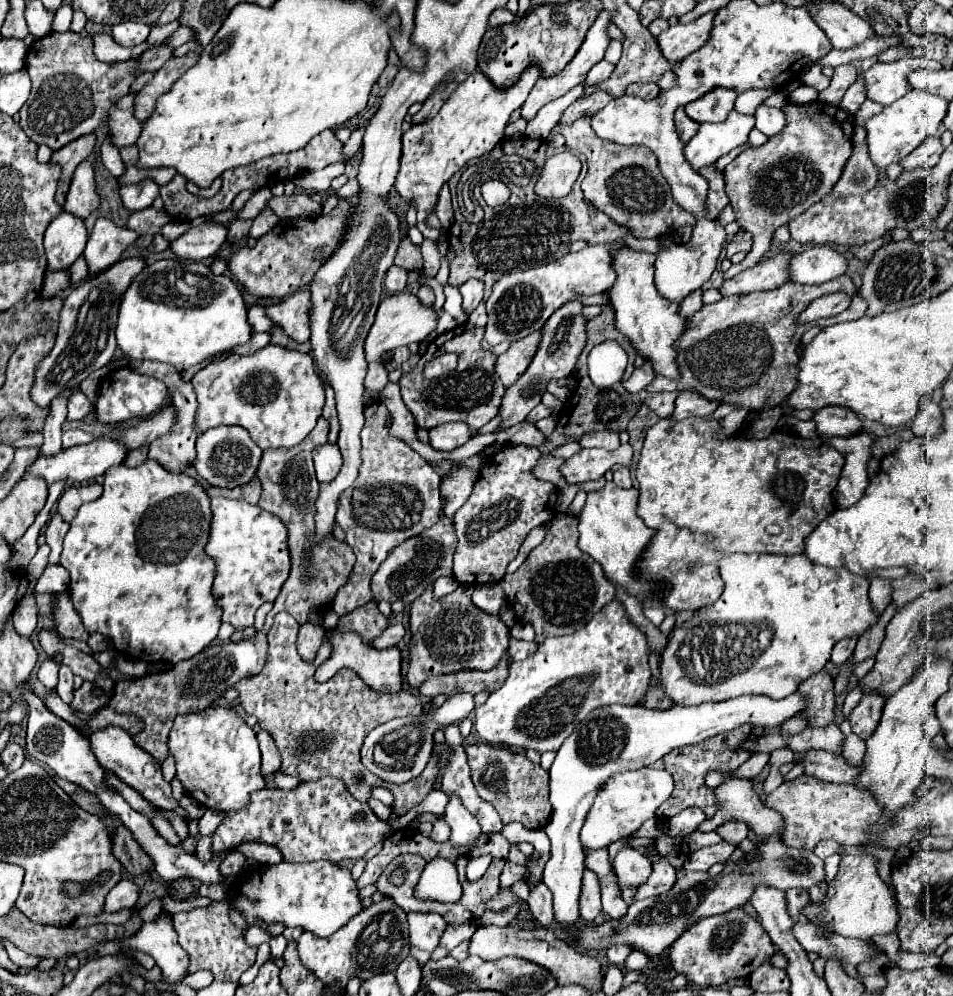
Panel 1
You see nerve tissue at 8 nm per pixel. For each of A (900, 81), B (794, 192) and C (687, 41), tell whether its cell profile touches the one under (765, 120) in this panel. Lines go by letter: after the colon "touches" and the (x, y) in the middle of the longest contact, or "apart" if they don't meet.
A: apart
B: touches (784, 125)
C: apart

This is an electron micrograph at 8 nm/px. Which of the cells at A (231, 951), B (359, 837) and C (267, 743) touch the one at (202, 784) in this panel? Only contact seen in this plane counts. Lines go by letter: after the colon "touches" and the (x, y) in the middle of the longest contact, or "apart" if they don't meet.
A: apart
B: touches (248, 800)
C: touches (261, 759)

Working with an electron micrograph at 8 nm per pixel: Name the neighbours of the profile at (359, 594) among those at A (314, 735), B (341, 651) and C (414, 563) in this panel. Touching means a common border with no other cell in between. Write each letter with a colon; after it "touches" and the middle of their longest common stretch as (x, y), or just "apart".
A: touches (356, 607)
B: apart
C: touches (395, 548)

